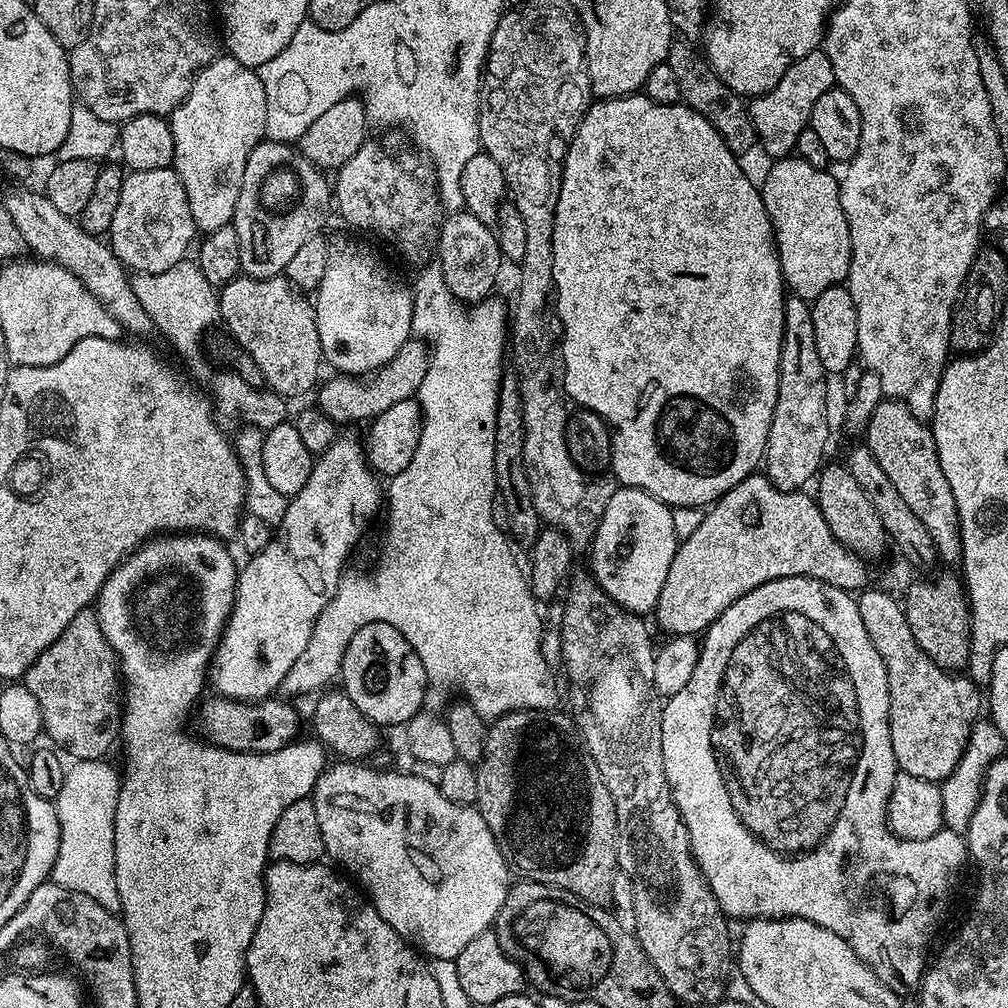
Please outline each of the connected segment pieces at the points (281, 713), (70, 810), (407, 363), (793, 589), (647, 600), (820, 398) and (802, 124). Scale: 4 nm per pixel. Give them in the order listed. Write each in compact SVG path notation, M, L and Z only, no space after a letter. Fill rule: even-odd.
M227 698L215 699L205 699L198 708L200 724L204 727L202 736L209 744L231 752L280 754L285 751L283 748L296 736L296 712L288 705L291 703L287 699L269 698L255 702Z
M78 760L67 765L62 790L54 801L58 818L58 858L52 867L51 883L78 890L94 898L107 912L119 913L120 899L114 874L114 818L122 776L103 760Z
M410 338L402 346L402 350L398 350L398 354L394 354L394 358L390 362L386 362L371 375L332 374L328 381L324 380L318 388L318 393L320 392L318 407L337 426L352 424L355 420L371 421L378 414L382 414L382 410L390 410L390 406L395 406L397 402L403 400L411 400L419 393L428 373L429 359L429 345L419 338Z
M795 576L794 578L778 578L774 582L766 582L749 592L743 592L726 611L721 614L712 625L703 633L702 643L700 644L700 657L694 666L694 674L678 694L667 697L660 713L662 722L662 758L664 759L664 769L668 785L672 791L672 800L678 806L680 816L684 820L684 825L690 838L692 847L692 856L700 868L700 872L708 881L708 889L711 890L718 906L724 912L725 917L733 921L747 922L750 920L770 920L773 918L783 918L793 916L814 922L818 926L826 926L826 930L834 930L847 942L854 954L878 974L878 978L890 990L907 994L915 993L920 987L920 981L924 979L926 963L924 964L924 955L928 952L928 939L932 936L932 931L936 928L936 923L940 920L940 915L948 908L948 899L952 896L952 887L956 884L956 879L960 876L960 867L964 860L969 859L968 845L965 837L959 832L941 830L934 834L928 840L900 840L890 829L888 829L888 799L892 793L892 783L897 774L896 759L894 758L894 746L890 742L890 726L888 725L888 715L890 714L890 690L886 682L886 666L882 666L882 658L878 655L878 650L874 650L874 642L870 642L870 634L866 634L866 626L862 626L862 614L858 614L858 606L855 599L849 593L843 592L841 588L835 588L825 584L822 580L811 580L809 576Z
M627 486L617 487L617 492L608 500L608 505L604 508L604 513L599 513L599 523L596 525L596 536L590 545L590 553L592 552L592 569L590 575L596 581L596 585L610 597L619 608L626 612L635 612L637 614L651 613L658 602L658 594L662 594L662 586L666 583L666 574L670 574L670 562L674 562L674 554L678 547L678 535L676 536L676 520L673 509L669 505L664 504L660 500L655 500L651 494L644 492L640 488L629 488Z
M789 295L784 301L784 321L782 322L782 350L778 366L778 402L774 406L774 418L770 422L770 434L762 461L763 475L778 490L798 492L813 483L825 463L824 451L828 448L828 380L822 358L818 358L818 342L814 338L812 304L800 296Z
M817 50L806 54L766 94L755 97L748 104L748 112L752 116L752 125L756 131L756 139L759 147L764 147L764 152L768 158L784 158L795 149L798 142L798 134L809 127L814 110L814 102L818 102L819 96L826 94L836 84L834 66L830 66L828 53Z

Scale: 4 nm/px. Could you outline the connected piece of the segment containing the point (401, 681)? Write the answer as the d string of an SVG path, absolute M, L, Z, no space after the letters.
M370 622L350 638L350 646L346 646L344 660L340 663L339 679L344 680L342 690L350 702L377 726L403 726L413 720L425 707L424 691L430 688L422 658L418 658L410 642L386 622Z

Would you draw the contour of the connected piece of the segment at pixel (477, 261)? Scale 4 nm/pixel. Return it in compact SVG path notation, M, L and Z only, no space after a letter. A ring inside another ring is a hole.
M467 210L453 211L443 217L434 248L438 256L440 252L438 263L442 270L442 278L456 300L471 306L487 301L493 295L492 287L496 284L502 257L496 233L489 225L474 218L474 214Z

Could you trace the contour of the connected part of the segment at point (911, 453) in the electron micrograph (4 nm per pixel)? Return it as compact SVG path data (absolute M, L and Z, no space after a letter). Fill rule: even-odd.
M885 398L872 411L866 425L867 432L866 447L872 451L874 458L878 458L878 466L882 466L882 471L910 505L910 510L914 510L914 514L918 514L919 520L926 525L926 530L930 530L937 557L948 564L959 565L962 561L962 538L958 506L954 506L950 482L946 482L946 474L942 474L942 462L938 462L931 427L910 414L902 401Z

